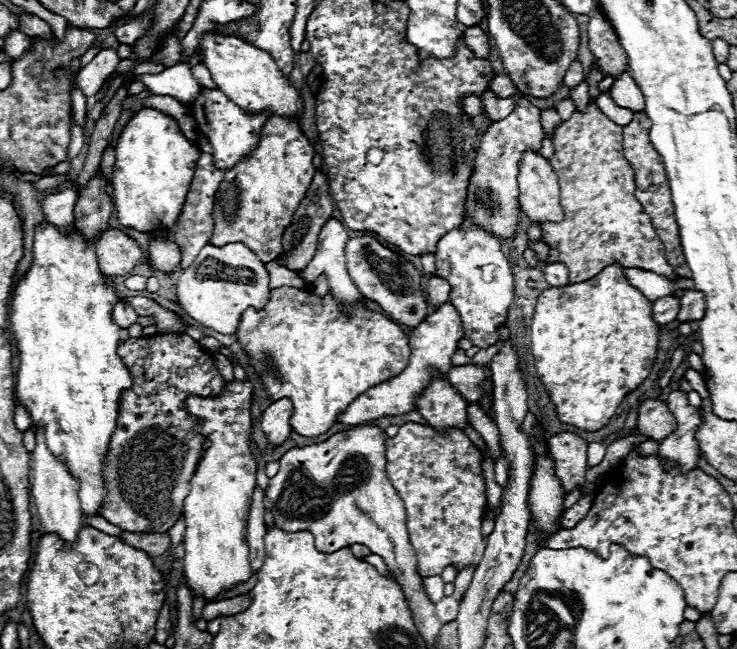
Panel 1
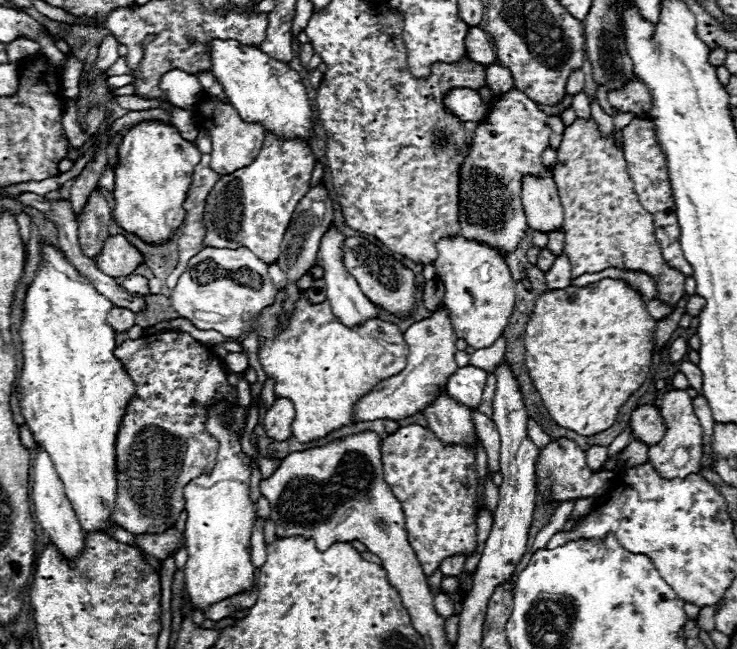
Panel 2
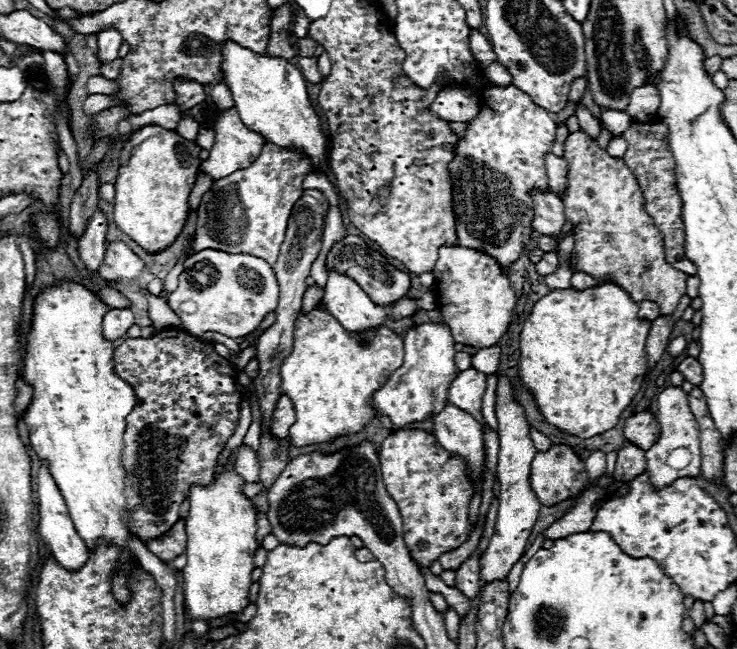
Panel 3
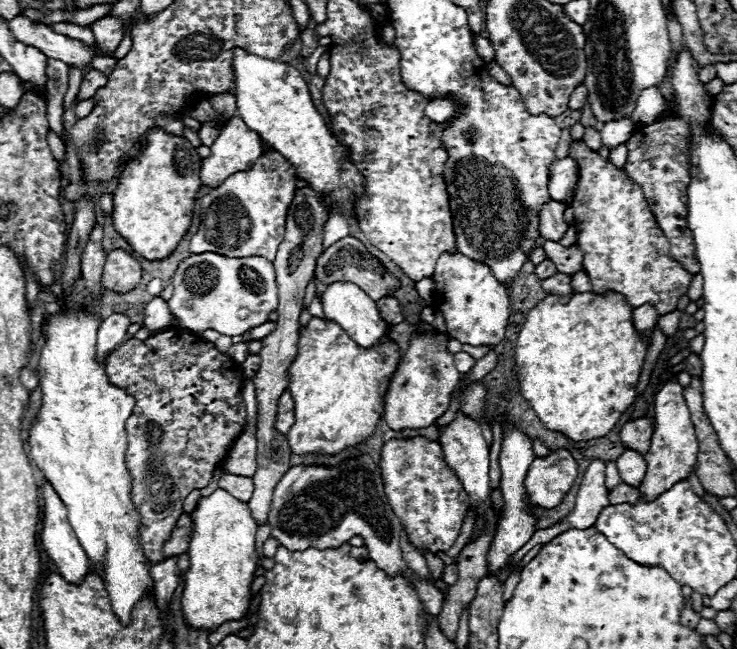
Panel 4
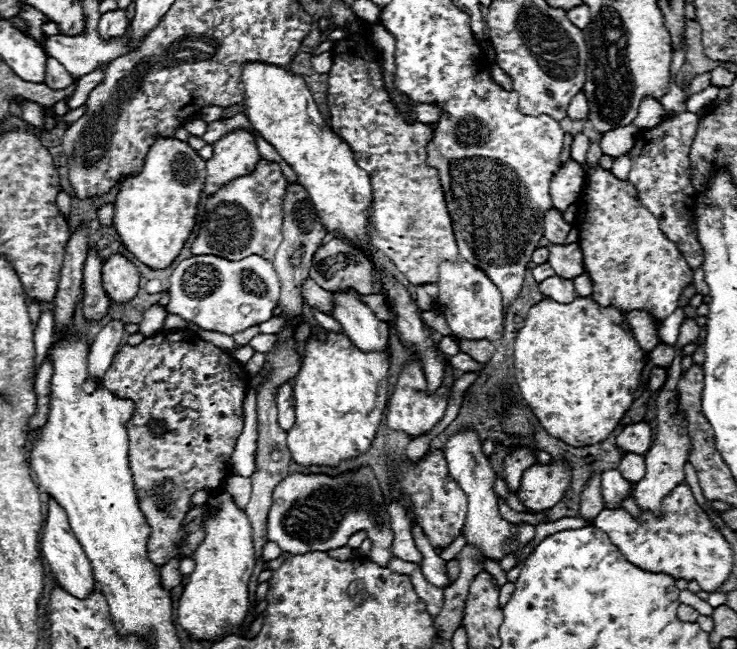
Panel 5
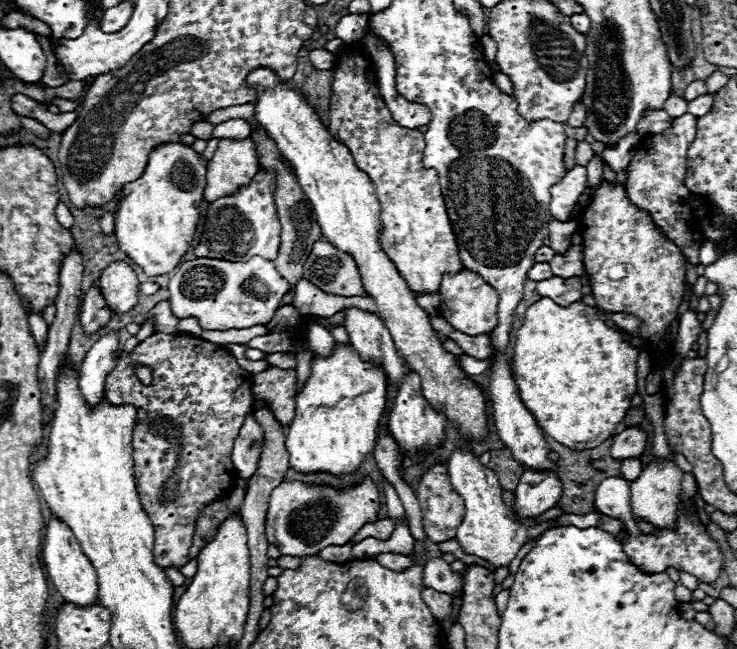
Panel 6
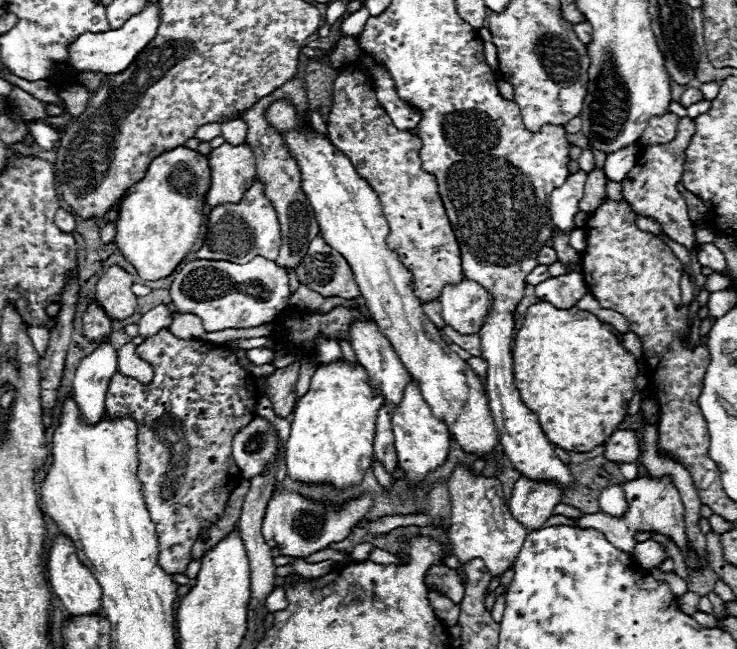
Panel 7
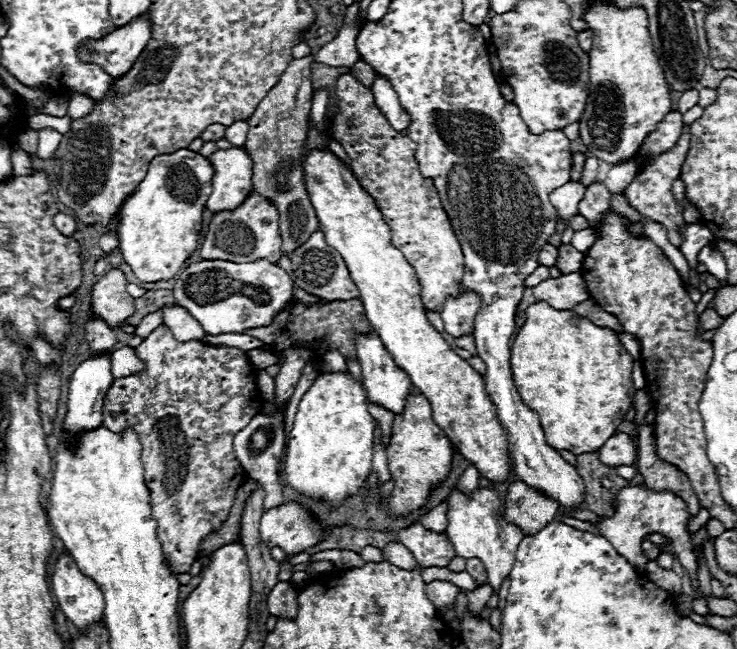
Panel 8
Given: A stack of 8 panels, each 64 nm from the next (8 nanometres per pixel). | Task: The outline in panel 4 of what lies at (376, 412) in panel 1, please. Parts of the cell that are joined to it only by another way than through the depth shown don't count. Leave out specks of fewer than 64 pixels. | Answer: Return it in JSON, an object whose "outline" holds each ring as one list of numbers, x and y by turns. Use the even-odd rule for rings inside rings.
{"outline":[[416,332,410,336,408,350,384,392,384,420,392,430,426,428,434,424,450,406,450,396,460,380,454,358,448,352,448,334]]}

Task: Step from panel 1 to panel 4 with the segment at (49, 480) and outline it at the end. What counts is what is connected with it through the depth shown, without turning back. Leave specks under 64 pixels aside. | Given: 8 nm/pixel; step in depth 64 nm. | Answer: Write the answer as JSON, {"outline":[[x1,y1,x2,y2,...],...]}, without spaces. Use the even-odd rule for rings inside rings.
{"outline":[[44,480,42,484,42,490,40,490,40,496,42,496,42,502,44,502,44,518,42,518,42,530,40,530,40,540,42,540,42,546,46,550,46,554,50,556,50,560,54,562,56,570,72,584,78,584,84,574,88,572,90,568,90,560,84,552,84,548,80,546,70,522,68,522,68,512,66,512,66,506,62,504,60,496,56,494,56,490,52,488,52,484,48,480]]}

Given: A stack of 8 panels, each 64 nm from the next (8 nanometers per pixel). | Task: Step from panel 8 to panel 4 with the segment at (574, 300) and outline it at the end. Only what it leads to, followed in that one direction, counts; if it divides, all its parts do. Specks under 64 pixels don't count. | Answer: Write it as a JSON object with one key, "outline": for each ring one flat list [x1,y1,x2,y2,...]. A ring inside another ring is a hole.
{"outline":[[556,272,554,276,542,280,542,288,548,294,560,294,560,296,564,296,562,302,566,302,574,294,574,288,570,284,570,276,562,274,562,272]]}

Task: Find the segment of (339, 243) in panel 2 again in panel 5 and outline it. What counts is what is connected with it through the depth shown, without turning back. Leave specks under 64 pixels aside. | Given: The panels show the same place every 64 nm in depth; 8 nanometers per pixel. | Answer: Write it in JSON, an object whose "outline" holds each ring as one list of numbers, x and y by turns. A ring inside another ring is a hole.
{"outline":[[332,292,334,308,330,316,340,322,346,336,362,352,374,352,388,346,390,326,376,318,376,314,364,304,358,292]]}

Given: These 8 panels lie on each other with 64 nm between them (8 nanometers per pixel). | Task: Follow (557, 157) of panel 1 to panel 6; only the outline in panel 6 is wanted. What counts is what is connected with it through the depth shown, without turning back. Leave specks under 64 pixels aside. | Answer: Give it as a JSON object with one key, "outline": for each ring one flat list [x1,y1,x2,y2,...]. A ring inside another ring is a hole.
{"outline":[[600,180,590,204,582,210,578,224,578,232,582,236,584,270,598,308,638,316,644,322,642,336,646,336,650,342,652,352,664,352,670,348,672,342,666,342,666,328,676,318,676,310,686,286,686,258,682,256,680,248,654,228,648,212,630,202,624,184],[618,264,626,270,626,274,622,278,608,276]]}

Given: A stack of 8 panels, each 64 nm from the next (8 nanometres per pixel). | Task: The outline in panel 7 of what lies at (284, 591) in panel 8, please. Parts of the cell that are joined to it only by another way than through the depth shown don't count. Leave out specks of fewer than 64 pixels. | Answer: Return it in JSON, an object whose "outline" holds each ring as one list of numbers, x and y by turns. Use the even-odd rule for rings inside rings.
{"outline":[[278,586,278,588,274,588,272,592,270,592,270,596,266,598,266,608,270,610,270,612,276,612,276,610,284,610,286,608,286,596,284,596,284,590]]}

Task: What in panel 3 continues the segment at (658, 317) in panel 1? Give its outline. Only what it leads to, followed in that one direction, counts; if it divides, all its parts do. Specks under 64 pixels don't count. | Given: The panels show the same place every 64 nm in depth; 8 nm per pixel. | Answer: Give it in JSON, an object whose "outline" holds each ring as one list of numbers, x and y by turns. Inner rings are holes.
{"outline":[[644,300,640,304,640,312,638,314,640,314,640,318,648,318,648,320,656,320,658,316,662,316,658,304,648,300]]}

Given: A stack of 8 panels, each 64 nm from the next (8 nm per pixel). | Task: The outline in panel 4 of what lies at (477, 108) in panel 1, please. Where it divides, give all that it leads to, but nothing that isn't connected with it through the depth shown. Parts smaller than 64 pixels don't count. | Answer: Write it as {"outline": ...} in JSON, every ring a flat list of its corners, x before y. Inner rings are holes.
{"outline":[[436,98,436,100,430,100,428,106,426,106,426,116,432,120,432,122,446,122,450,120,452,116,456,116,456,106,452,100,448,98]]}

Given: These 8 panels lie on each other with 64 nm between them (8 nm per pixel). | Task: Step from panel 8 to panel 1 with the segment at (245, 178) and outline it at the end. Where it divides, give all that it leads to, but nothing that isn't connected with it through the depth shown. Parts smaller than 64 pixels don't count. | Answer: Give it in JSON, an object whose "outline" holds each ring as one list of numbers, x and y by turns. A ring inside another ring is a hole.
{"outline":[[198,88,198,96,194,102,184,104,186,108,190,108,188,112,192,114,192,118,196,120,200,132,208,138,208,142,214,148,214,164,216,168,222,170,230,170,234,164,238,164,242,160,242,156,250,154,260,138,260,128,266,122,266,112,260,114,246,114,240,106,236,106,220,88]]}

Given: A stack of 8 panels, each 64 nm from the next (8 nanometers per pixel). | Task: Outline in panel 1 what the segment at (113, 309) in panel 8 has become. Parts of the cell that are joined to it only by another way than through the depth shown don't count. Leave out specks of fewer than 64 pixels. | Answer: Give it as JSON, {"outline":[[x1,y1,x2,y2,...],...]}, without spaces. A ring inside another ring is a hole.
{"outline":[[106,228,96,242,98,266,108,276,124,276,142,262,144,252,136,240,116,228]]}

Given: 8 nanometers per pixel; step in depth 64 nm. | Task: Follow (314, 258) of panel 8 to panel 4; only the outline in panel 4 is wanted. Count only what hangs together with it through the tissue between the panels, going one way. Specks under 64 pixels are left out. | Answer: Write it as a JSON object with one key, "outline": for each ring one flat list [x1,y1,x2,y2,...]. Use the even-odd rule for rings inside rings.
{"outline":[[346,236,342,240,338,240,336,244,332,244,326,252,320,254,318,262,316,262,316,276,324,282,324,284,332,284,336,280,346,280,346,282,354,282,358,284,372,300,380,300,384,296,390,296,396,288,400,288,400,280,394,278,390,272,386,272,386,268,366,250,366,246,354,238,354,236]]}

